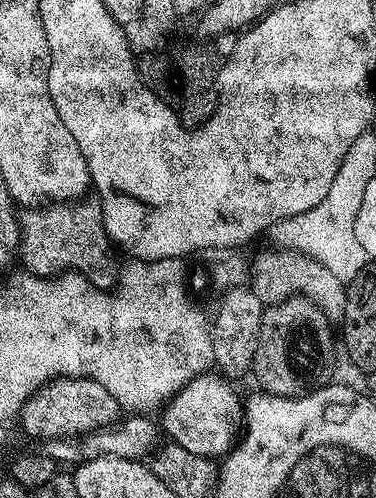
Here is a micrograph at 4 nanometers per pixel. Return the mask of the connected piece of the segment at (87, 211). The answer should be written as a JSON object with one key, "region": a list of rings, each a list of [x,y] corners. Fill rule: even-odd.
{"region":[[[89,193],[78,200],[61,203],[56,207],[58,209],[25,215],[23,213],[20,216],[21,231],[18,256],[25,263],[26,267],[24,268],[30,274],[45,278],[63,270],[80,271],[97,287],[107,289],[107,279],[116,282],[119,263],[115,261],[114,244],[106,233],[105,222],[101,220],[101,198],[96,193]],[[69,261],[72,261],[71,266],[69,266]]]}

